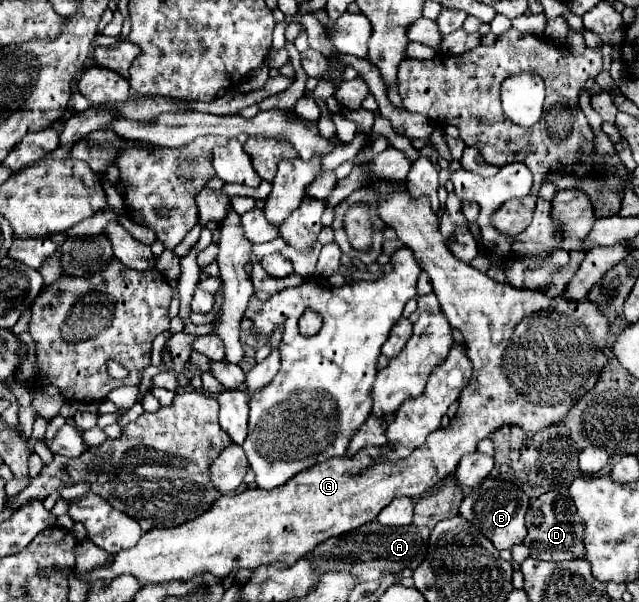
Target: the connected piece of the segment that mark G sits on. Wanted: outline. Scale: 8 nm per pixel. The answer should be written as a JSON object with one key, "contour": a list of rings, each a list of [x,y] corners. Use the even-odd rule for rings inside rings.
{"contour":[[[379,183],[371,187],[377,193],[387,195],[389,199],[383,201],[377,207],[377,215],[395,229],[399,241],[409,247],[415,253],[415,259],[419,267],[431,277],[433,291],[441,303],[443,313],[447,315],[453,329],[459,329],[465,347],[467,357],[473,365],[473,377],[469,387],[461,393],[461,403],[457,415],[451,419],[447,429],[437,429],[427,437],[427,443],[417,447],[409,457],[397,461],[397,463],[375,463],[371,453],[357,455],[353,459],[341,457],[341,459],[329,459],[325,463],[317,463],[317,467],[305,469],[285,487],[275,487],[271,491],[267,489],[247,489],[241,495],[223,495],[213,503],[205,515],[199,515],[197,519],[191,519],[189,523],[161,529],[155,527],[153,531],[143,533],[139,543],[131,547],[129,551],[121,551],[113,555],[109,563],[105,563],[99,569],[93,569],[89,573],[81,573],[81,581],[93,585],[95,581],[111,583],[115,577],[129,573],[133,575],[141,585],[147,583],[165,583],[165,581],[189,581],[197,575],[217,575],[219,579],[225,579],[229,573],[237,569],[255,569],[259,565],[271,565],[271,563],[285,563],[291,567],[297,559],[301,559],[305,553],[315,549],[321,541],[343,535],[351,529],[357,529],[365,523],[371,523],[379,511],[397,495],[417,497],[427,493],[437,483],[445,481],[453,471],[457,469],[457,463],[463,455],[473,453],[475,445],[489,437],[493,431],[505,425],[519,425],[527,435],[533,435],[557,421],[561,421],[567,411],[585,395],[591,391],[597,383],[599,371],[607,363],[607,357],[603,349],[607,347],[609,337],[609,323],[599,309],[589,303],[577,303],[567,301],[563,295],[547,297],[541,291],[531,289],[515,289],[507,283],[497,283],[489,279],[485,273],[477,271],[475,267],[463,263],[457,259],[445,245],[441,233],[439,233],[439,219],[429,207],[429,199],[411,199],[403,183]],[[493,333],[503,333],[503,343],[493,343]]]}

